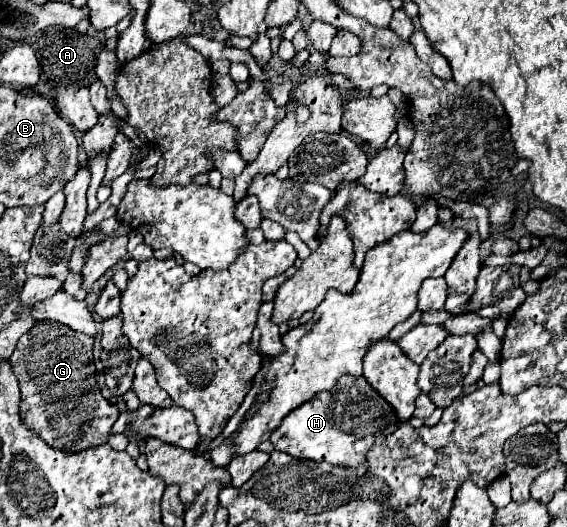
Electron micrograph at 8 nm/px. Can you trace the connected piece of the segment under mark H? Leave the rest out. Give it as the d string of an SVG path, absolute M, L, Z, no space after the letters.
M343 375L333 391L323 391L291 411L271 433L275 451L297 459L327 461L345 469L359 469L367 463L367 451L377 437L391 435L399 429L395 409L365 381L365 377Z

